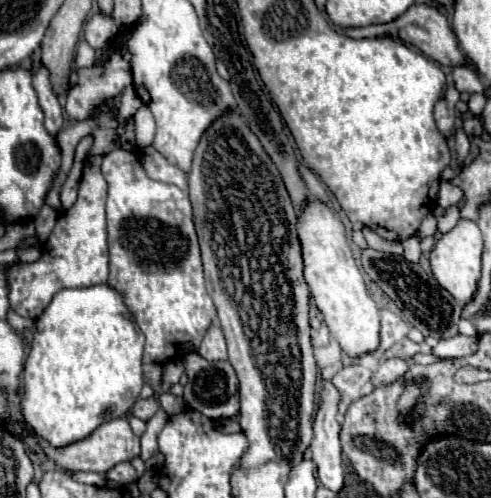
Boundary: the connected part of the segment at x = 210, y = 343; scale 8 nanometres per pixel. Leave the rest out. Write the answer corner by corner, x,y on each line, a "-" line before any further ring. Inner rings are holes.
212,325
198,349
198,353
206,359
206,361
224,361
226,357
226,341
222,335
222,329
218,325

